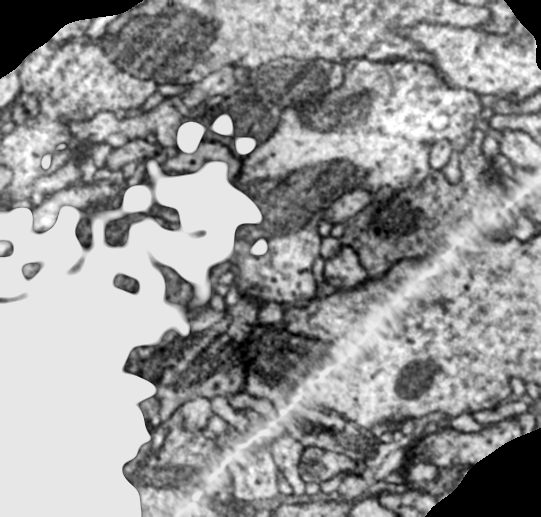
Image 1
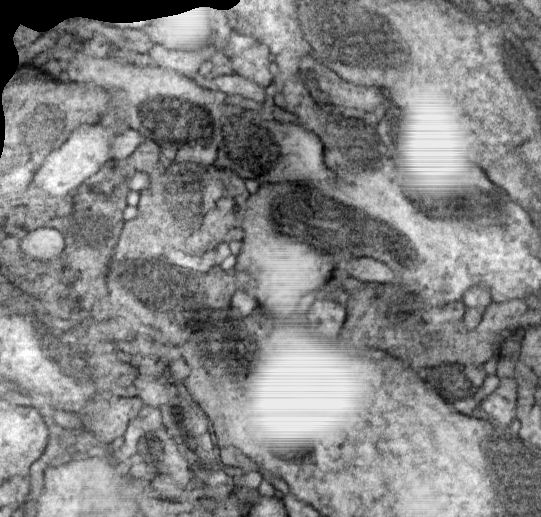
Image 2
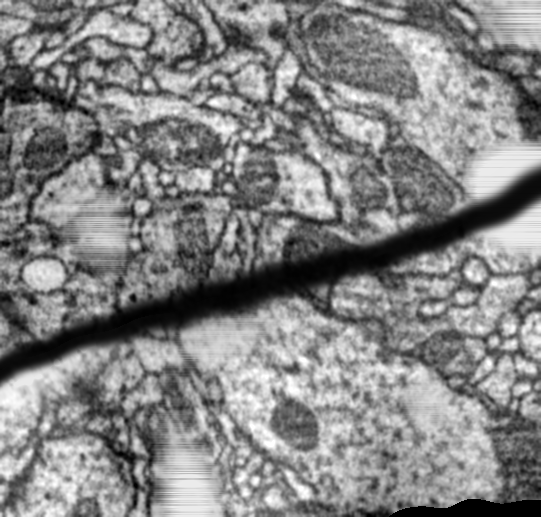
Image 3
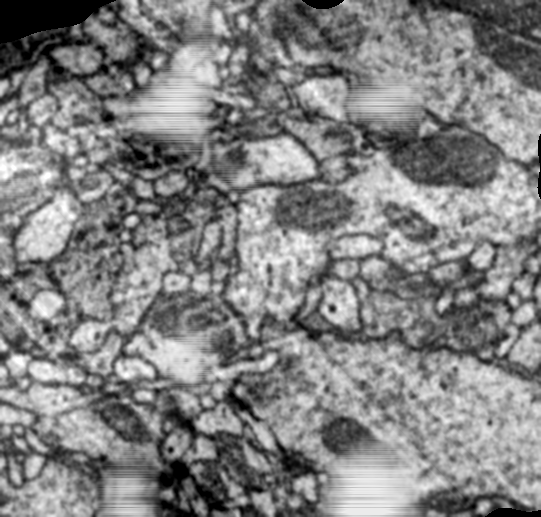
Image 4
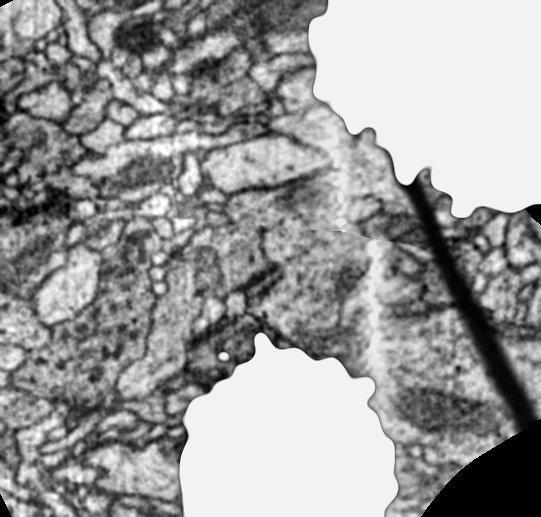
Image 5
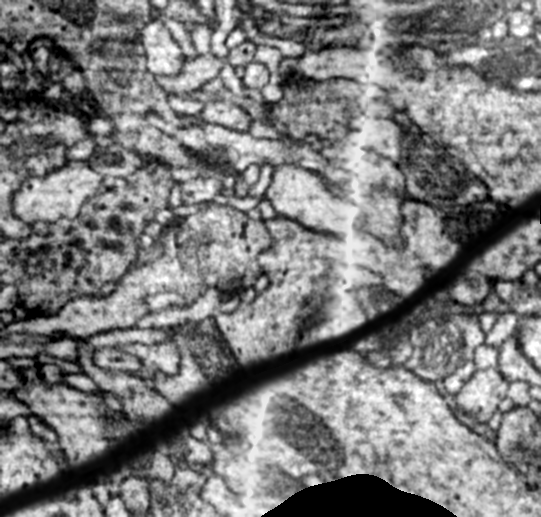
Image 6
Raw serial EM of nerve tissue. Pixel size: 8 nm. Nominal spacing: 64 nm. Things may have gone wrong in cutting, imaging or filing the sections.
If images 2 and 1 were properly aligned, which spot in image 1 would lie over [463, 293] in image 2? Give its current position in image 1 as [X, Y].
[430, 163]

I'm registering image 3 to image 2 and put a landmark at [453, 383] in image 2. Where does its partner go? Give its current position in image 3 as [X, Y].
[452, 358]

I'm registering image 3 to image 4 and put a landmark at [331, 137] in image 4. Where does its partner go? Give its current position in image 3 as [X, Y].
[363, 187]

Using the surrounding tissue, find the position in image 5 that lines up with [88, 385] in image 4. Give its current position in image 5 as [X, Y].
[144, 428]

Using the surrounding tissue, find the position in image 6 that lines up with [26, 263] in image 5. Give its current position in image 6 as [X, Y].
[33, 149]

